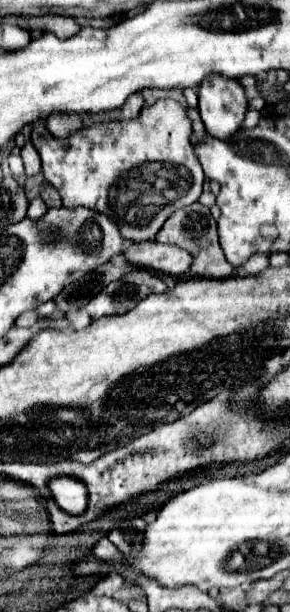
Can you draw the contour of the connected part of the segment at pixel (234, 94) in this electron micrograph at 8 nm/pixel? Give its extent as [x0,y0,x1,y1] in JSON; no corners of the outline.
[198,76,248,140]

